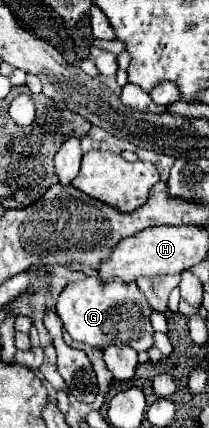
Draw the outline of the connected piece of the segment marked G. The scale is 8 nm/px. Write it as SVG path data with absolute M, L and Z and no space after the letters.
M87 277L83 281L69 283L57 299L57 315L63 321L65 331L75 341L97 349L117 343L129 345L137 351L147 351L153 345L153 327L149 323L151 307L133 281L101 281L99 277Z

